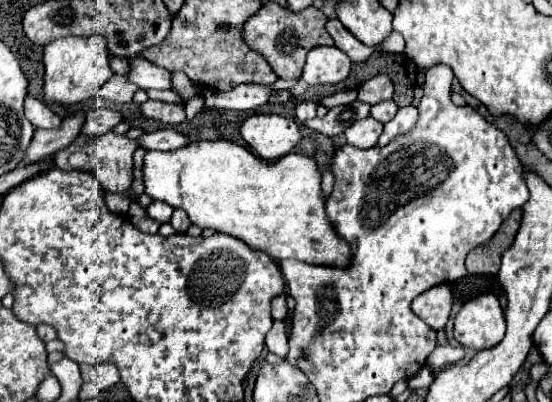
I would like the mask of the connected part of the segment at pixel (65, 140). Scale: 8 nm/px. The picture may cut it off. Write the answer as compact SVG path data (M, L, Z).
M74 115L64 119L58 129L52 129L52 131L36 129L20 165L32 165L36 161L42 161L66 149L78 137L82 123L84 123L84 115Z

